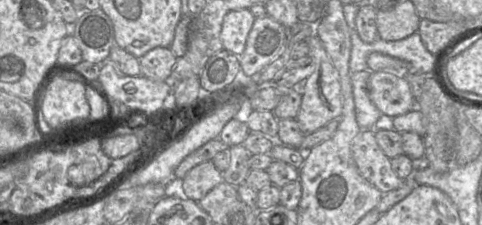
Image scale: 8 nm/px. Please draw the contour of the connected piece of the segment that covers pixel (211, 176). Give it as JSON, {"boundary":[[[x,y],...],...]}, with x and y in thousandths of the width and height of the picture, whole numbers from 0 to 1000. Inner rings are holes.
{"boundary":[[[425,716],[388,764],[369,818],[369,849],[386,880],[411,898],[461,804],[463,764],[440,716]]]}

